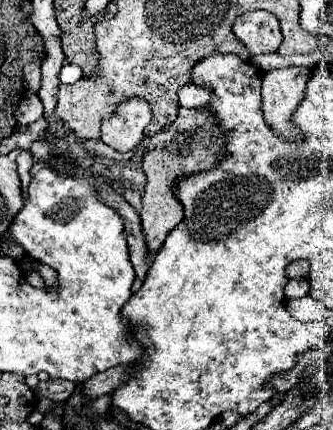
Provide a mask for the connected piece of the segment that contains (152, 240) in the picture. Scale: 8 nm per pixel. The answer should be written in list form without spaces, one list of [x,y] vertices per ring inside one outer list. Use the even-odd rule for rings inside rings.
[[[180,107],[176,121],[170,127],[164,127],[158,135],[152,135],[150,141],[154,143],[154,149],[146,155],[142,155],[142,171],[146,173],[146,187],[144,187],[144,195],[142,195],[142,227],[146,233],[146,243],[150,249],[150,255],[154,255],[166,235],[184,219],[184,207],[182,203],[178,203],[176,197],[176,181],[184,175],[190,173],[200,173],[202,169],[210,169],[216,167],[224,157],[226,157],[226,139],[224,139],[224,131],[220,129],[220,123],[204,109],[186,109]],[[180,133],[190,133],[190,141],[180,143],[180,153],[174,155],[172,151],[168,151],[168,145],[180,135]]]

